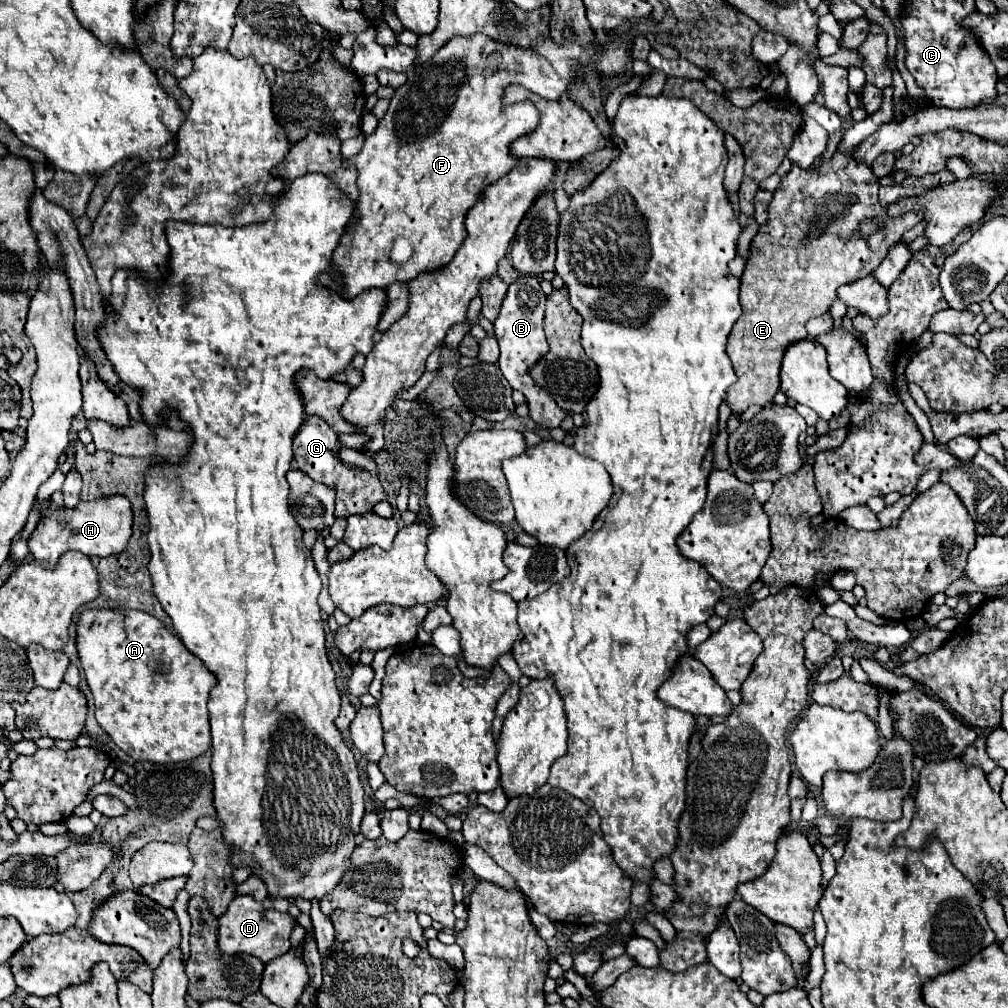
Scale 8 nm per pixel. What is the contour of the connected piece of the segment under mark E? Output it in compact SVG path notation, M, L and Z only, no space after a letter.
M851 150L835 152L831 160L821 156L819 168L803 170L793 164L789 174L783 176L781 186L773 194L773 200L769 204L771 220L759 228L757 236L751 242L747 266L741 276L739 302L743 314L733 324L727 342L727 354L731 358L735 374L739 376L739 380L727 390L727 402L733 412L743 412L751 404L765 406L773 400L775 392L779 390L779 368L783 354L793 342L807 338L807 320L821 316L829 310L831 302L837 298L839 286L877 270L881 260L887 256L889 246L899 242L907 230L921 222L919 214L901 214L899 218L883 222L883 226L879 226L879 230L875 230L873 234L863 234L863 222L887 218L883 206L877 200L877 190L879 178L873 174L871 166L857 162Z

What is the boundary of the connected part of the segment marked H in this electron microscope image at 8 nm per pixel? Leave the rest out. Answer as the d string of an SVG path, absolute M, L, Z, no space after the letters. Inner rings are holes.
M113 494L107 498L97 498L91 502L79 502L75 508L57 508L55 512L41 518L35 532L29 538L29 550L35 556L35 560L43 562L57 562L61 554L69 550L77 550L85 556L113 556L121 554L127 548L127 542L131 538L131 526L133 526L133 514L131 504L125 496Z

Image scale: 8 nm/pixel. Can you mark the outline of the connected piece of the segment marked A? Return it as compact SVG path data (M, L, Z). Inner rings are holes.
M131 608L85 610L77 620L77 652L95 700L95 718L99 726L133 760L155 764L181 762L197 758L211 746L207 700L211 686L215 686L215 678L155 616Z

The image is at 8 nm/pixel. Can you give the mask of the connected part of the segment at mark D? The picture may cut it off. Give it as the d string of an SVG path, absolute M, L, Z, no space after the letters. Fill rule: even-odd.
M237 896L227 912L219 918L219 950L223 950L225 954L247 952L261 958L263 962L269 962L291 948L289 934L293 930L293 924L295 918L291 918L287 912L265 908L263 902L257 902L251 896Z

